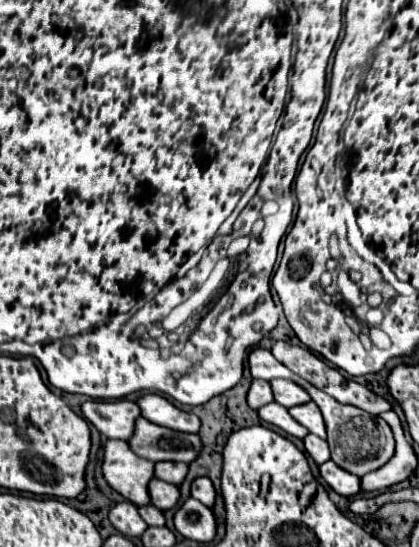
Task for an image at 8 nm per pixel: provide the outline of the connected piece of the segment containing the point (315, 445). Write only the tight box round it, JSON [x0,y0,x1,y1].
[303,433,329,465]

